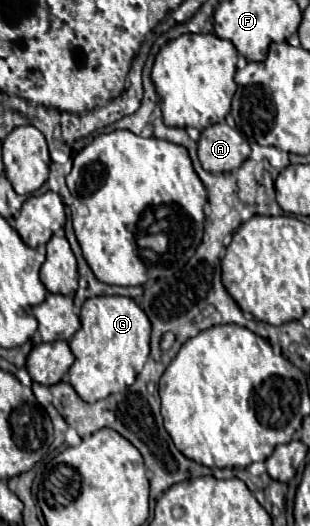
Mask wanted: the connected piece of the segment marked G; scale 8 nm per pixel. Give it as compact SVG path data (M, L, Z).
M93 297L81 307L81 329L69 341L75 363L69 369L69 383L77 395L95 403L129 387L149 357L151 323L131 297Z

